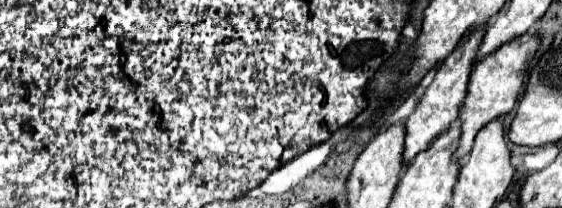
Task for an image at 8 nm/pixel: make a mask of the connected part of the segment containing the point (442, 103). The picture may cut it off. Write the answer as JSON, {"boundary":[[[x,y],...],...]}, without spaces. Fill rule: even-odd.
{"boundary":[[[482,26],[482,30],[478,30],[478,34],[470,34],[470,38],[466,38],[466,42],[462,42],[462,46],[458,46],[458,50],[454,50],[454,54],[450,54],[450,58],[446,58],[442,68],[436,72],[436,78],[432,80],[432,84],[426,88],[426,92],[422,96],[422,104],[406,122],[404,162],[410,162],[418,152],[426,150],[426,146],[440,132],[444,132],[452,122],[458,120],[456,116],[460,114],[462,102],[466,100],[470,74],[474,70],[474,54],[478,54],[478,42],[482,42],[482,34],[486,34],[486,26]]]}

